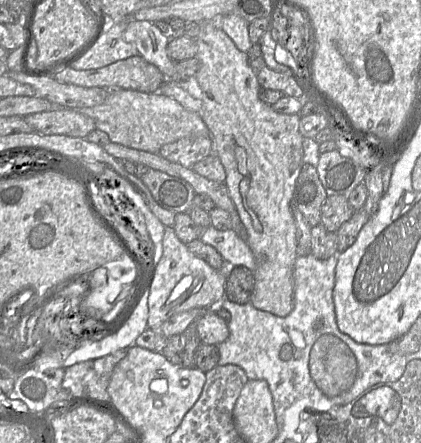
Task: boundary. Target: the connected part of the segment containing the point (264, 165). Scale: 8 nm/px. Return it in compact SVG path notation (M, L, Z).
M198 22L200 23L200 32L195 38L197 46L196 57L199 61L199 69L195 73L195 79L202 93L202 107L200 115L207 126L212 142L213 152L220 159L226 173L225 184L228 188L229 196L233 201L235 208L239 214L240 221L244 231L244 238L248 244L256 261L256 269L254 275L254 288L250 296L250 303L258 310L269 312L275 316L285 317L293 309L294 306L294 265L297 259L297 227L294 216L292 214L292 199L296 187L296 180L299 176L303 162L303 136L299 131L299 114L281 114L275 112L271 106L262 102L258 96L260 85L257 80L256 73L251 69L247 61L247 55L241 52L227 34L215 22Z

